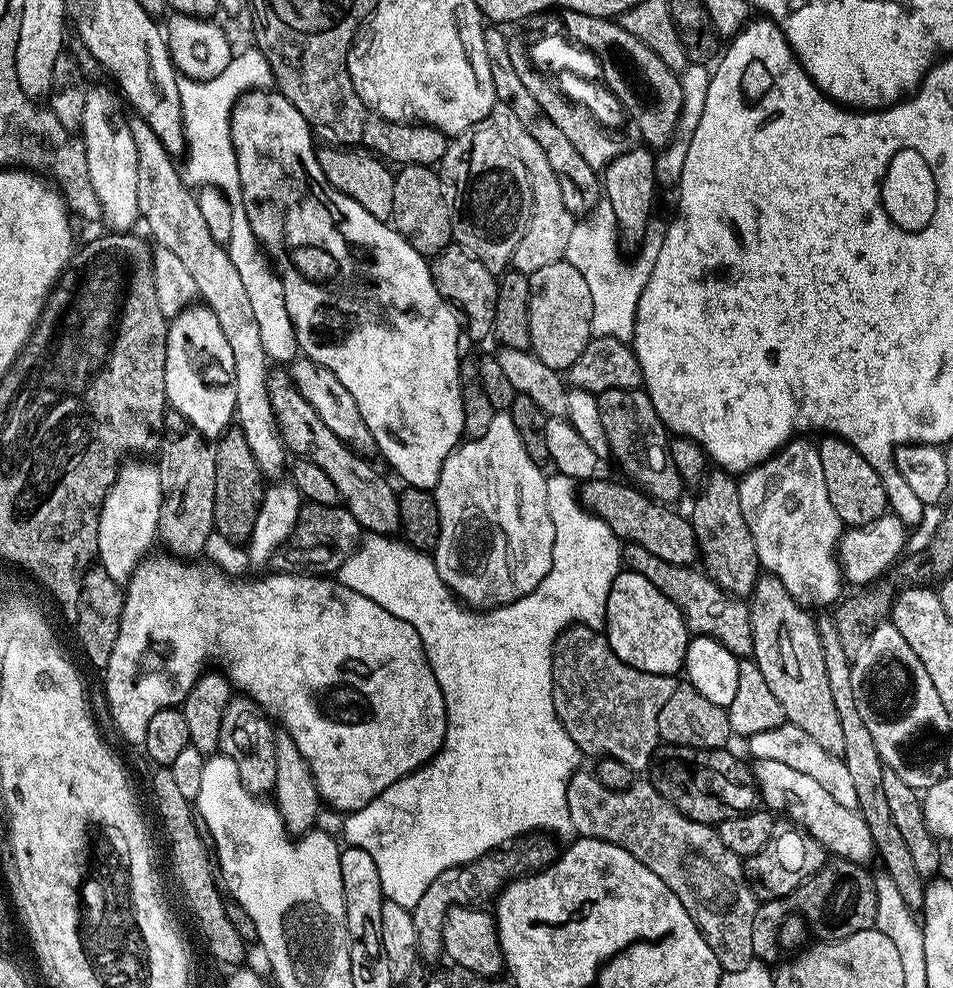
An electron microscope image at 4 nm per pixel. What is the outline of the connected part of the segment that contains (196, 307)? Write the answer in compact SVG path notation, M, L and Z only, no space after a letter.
M196 302L171 317L166 334L166 401L193 431L208 440L219 439L235 417L233 352L218 326L218 318Z

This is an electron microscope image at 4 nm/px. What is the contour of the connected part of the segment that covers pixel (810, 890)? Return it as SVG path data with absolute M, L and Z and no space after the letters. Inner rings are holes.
M828 858L814 875L799 884L789 896L757 903L750 937L750 942L754 945L753 957L769 966L777 963L776 955L781 955L782 952L778 942L778 928L782 926L785 918L793 913L803 916L808 921L811 935L820 942L850 938L850 934L875 928L878 914L876 881L873 873L868 873L868 870L863 864Z

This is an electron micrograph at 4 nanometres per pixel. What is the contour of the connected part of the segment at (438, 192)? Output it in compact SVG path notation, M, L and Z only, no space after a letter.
M405 164L395 173L394 210L391 223L400 237L418 254L433 258L453 243L452 206L450 199L443 193L442 182L435 167L426 164Z

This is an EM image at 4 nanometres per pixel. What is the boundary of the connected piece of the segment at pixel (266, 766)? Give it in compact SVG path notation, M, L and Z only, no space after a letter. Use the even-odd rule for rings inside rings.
M236 694L228 701L224 717L222 718L222 728L218 730L219 751L230 757L234 766L238 766L238 778L246 790L257 794L271 793L274 786L274 724L267 715L262 714L262 709L246 695Z

